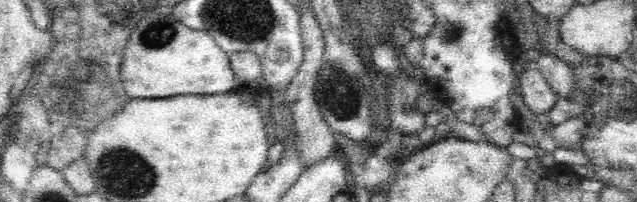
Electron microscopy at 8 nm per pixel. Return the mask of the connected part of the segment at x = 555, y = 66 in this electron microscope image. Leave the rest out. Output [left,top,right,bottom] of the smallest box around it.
[537,52,574,97]

